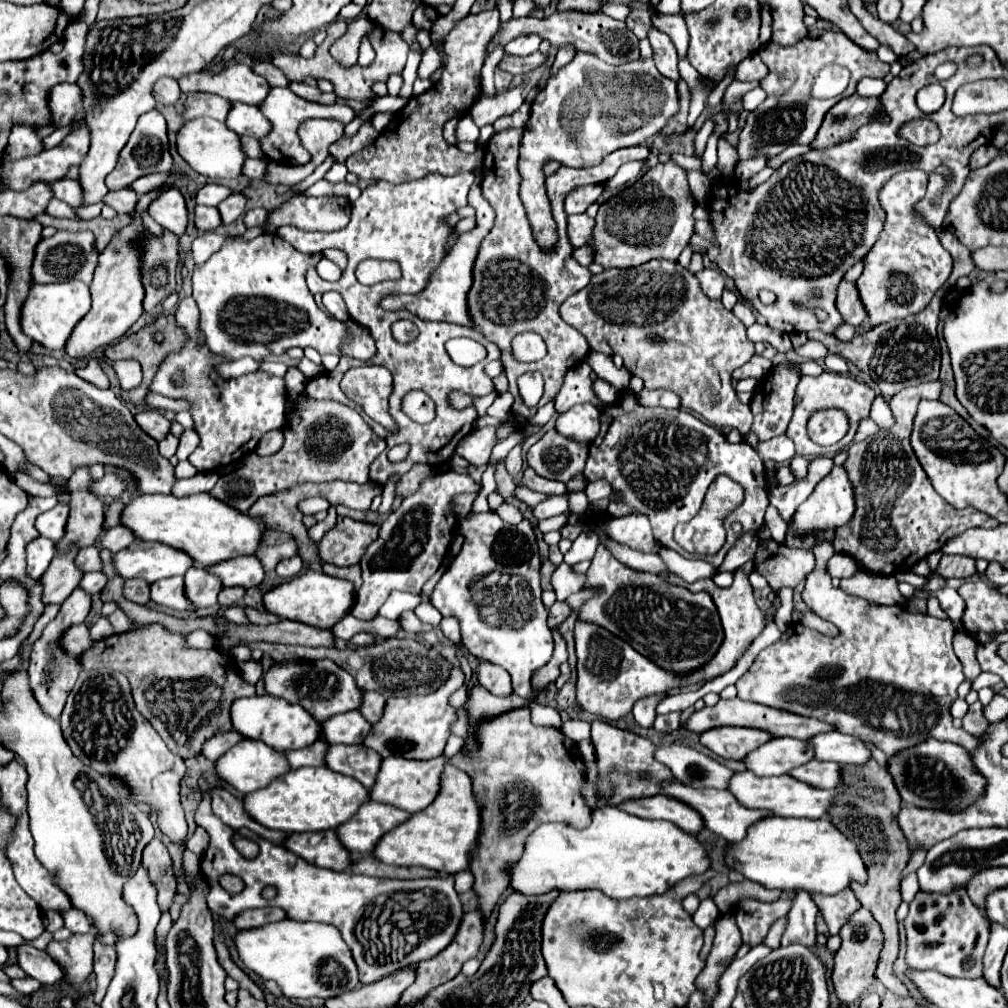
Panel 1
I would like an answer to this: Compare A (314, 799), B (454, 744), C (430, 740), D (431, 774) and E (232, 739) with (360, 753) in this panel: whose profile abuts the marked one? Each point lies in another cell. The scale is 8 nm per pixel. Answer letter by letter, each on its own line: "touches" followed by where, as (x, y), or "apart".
A: touches (348, 776)
B: apart
C: touches (374, 750)
D: touches (377, 774)
E: apart

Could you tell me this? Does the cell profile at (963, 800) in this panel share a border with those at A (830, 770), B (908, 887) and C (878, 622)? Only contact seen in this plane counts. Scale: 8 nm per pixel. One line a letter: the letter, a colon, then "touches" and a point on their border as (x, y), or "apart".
A: apart
B: apart
C: touches (934, 738)

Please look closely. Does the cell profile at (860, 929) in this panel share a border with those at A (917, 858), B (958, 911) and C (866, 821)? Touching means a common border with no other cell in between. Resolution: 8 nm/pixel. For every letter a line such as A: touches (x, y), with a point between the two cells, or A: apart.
A: apart
B: apart
C: touches (882, 934)

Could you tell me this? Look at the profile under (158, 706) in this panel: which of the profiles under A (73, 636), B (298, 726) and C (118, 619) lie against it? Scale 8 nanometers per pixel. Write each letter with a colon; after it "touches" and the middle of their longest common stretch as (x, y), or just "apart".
A: touches (86, 649)
B: touches (231, 706)
C: touches (126, 631)

